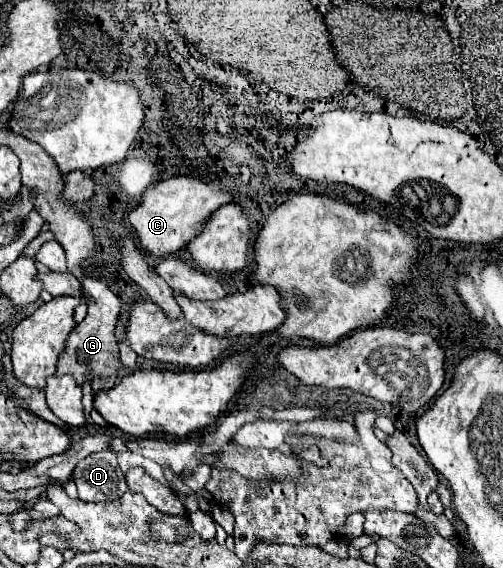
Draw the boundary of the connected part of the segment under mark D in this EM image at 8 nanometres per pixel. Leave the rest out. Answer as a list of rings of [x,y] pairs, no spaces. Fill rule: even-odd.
[[[111,450],[83,458],[73,470],[73,480],[77,484],[79,498],[85,502],[113,502],[127,492],[125,476]]]

